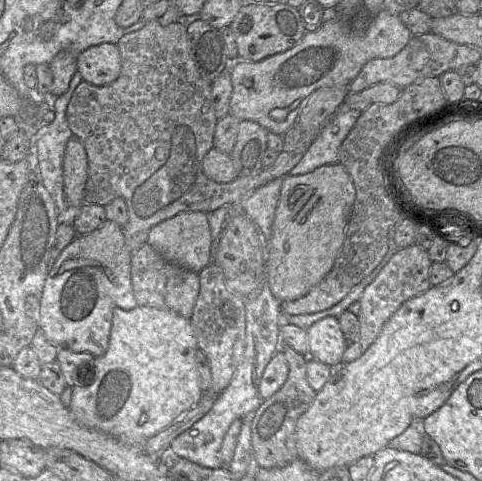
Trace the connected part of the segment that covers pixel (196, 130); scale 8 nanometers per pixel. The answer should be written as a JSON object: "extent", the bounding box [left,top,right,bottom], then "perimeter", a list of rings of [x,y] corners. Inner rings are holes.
{"extent":[66,21,320,253],"perimeter":[[[149,21],[141,29],[124,35],[116,45],[121,56],[119,77],[104,86],[82,81],[68,103],[66,118],[88,158],[84,203],[104,207],[116,198],[124,199],[128,221],[122,229],[126,245],[132,253],[147,243],[151,228],[164,220],[183,212],[208,213],[222,206],[238,205],[257,188],[284,177],[298,164],[320,133],[320,129],[302,131],[296,148],[280,152],[271,166],[247,176],[238,176],[228,183],[217,183],[209,179],[202,169],[203,158],[214,147],[218,120],[212,104],[212,83],[202,78],[191,57],[186,22],[177,21],[163,26]]]}

